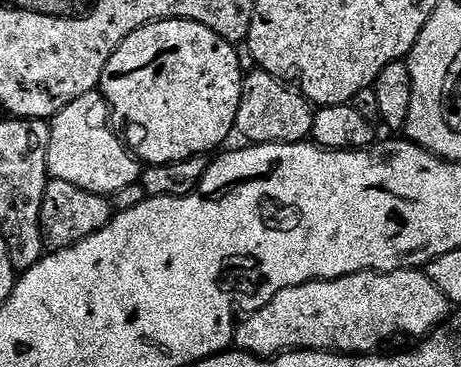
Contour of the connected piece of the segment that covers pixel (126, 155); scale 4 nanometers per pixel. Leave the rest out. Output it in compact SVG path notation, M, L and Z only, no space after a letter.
M103 91L82 94L70 106L53 117L52 138L48 151L48 175L54 180L74 182L91 192L113 194L135 185L142 175L142 164L135 152L122 139L121 133L112 129L114 116Z

